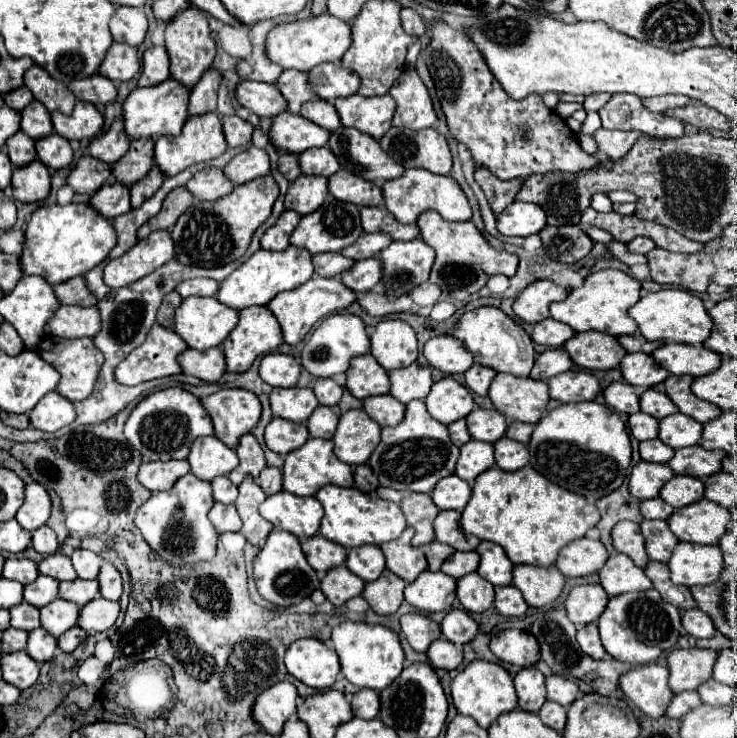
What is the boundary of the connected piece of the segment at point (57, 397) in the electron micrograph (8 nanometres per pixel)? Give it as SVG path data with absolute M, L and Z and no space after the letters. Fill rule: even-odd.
M48 393L30 413L30 425L38 431L54 433L66 425L70 425L76 417L74 405L64 399L60 393Z

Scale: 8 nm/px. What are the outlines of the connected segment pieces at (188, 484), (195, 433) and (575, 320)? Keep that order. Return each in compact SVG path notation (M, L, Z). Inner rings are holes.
M188 473L180 477L170 491L152 493L152 497L136 511L134 523L140 529L146 543L152 547L152 551L156 551L166 563L172 563L172 567L204 563L216 555L216 543L218 543L218 533L208 519L208 511L212 509L212 505L214 505L214 499L212 499L210 483ZM176 531L188 535L186 553L180 553L176 547L168 545L170 533L176 533Z
M168 387L144 397L130 413L124 435L148 461L186 459L194 439L214 434L214 427L200 399L180 387Z
M602 269L584 279L584 285L572 289L568 297L560 303L550 305L550 317L570 325L576 333L582 331L602 331L612 337L632 335L638 327L636 321L630 319L628 309L640 299L640 283L618 269Z

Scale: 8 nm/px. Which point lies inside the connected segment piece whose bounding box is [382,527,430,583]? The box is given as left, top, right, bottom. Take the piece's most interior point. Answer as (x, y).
(408, 562)

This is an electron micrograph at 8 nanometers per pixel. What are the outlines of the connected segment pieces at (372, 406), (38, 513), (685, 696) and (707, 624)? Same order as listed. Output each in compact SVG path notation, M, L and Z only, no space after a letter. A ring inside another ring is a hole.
M378 395L364 399L364 411L380 425L380 427L396 427L404 419L404 405L396 401L392 395Z
M30 483L24 489L24 503L20 511L16 513L16 521L20 523L22 529L36 531L38 527L42 527L48 521L50 507L52 503L50 503L46 489L38 483Z
M684 691L684 693L678 693L678 695L672 697L666 715L672 717L672 719L682 719L688 711L692 711L692 709L696 709L700 705L706 705L706 703L700 701L696 691Z
M700 609L682 611L682 625L684 625L686 633L688 635L694 633L694 637L714 637L714 633L716 633L712 619L708 619L708 615L704 615L704 611L700 611Z

